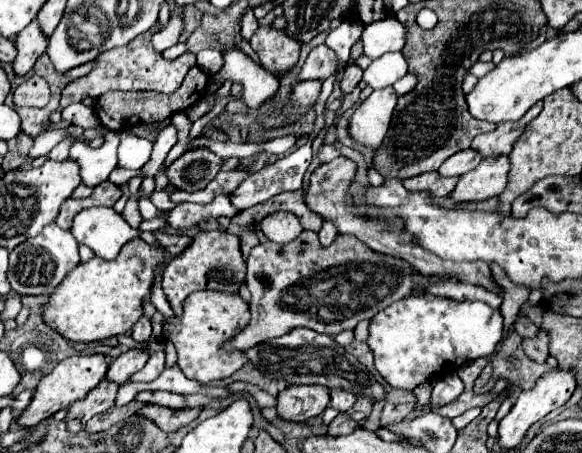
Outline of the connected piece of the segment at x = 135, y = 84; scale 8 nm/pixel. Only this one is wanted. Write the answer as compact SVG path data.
M154 25L148 33L142 33L140 37L132 39L128 45L116 47L112 51L104 51L98 57L96 67L72 81L70 85L64 87L62 91L62 99L60 99L60 107L68 107L70 103L80 103L86 97L100 97L110 89L120 89L120 91L160 91L160 93L172 93L180 87L184 75L188 73L188 69L195 66L196 56L193 53L186 52L173 61L166 60L150 43L152 33L158 31L158 25Z

